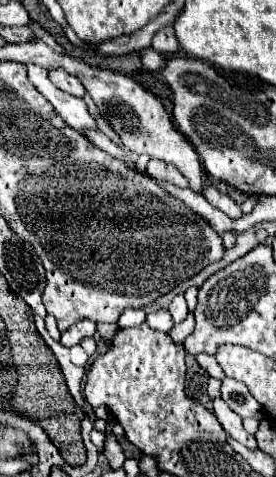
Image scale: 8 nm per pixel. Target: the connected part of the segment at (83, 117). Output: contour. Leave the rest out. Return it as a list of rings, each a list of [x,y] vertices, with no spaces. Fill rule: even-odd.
[[[28,64],[28,78],[36,86],[36,90],[54,106],[54,110],[62,116],[66,124],[70,124],[74,130],[84,130],[84,128],[96,128],[94,118],[90,118],[86,102],[76,100],[74,96],[62,92],[52,84],[48,78],[48,70],[38,66],[38,64]]]

